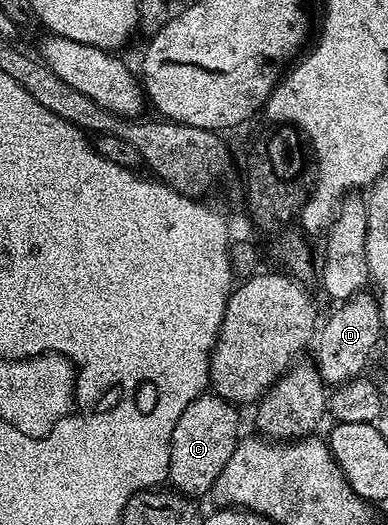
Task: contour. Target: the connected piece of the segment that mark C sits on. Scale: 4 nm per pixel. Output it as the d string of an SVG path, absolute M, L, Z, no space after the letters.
M205 393L199 395L186 409L182 409L182 417L178 417L178 425L174 425L174 433L170 437L170 465L167 482L180 494L189 497L204 495L215 488L218 473L226 469L226 461L230 461L230 453L234 453L241 438L240 415L237 404L228 402L221 395Z

